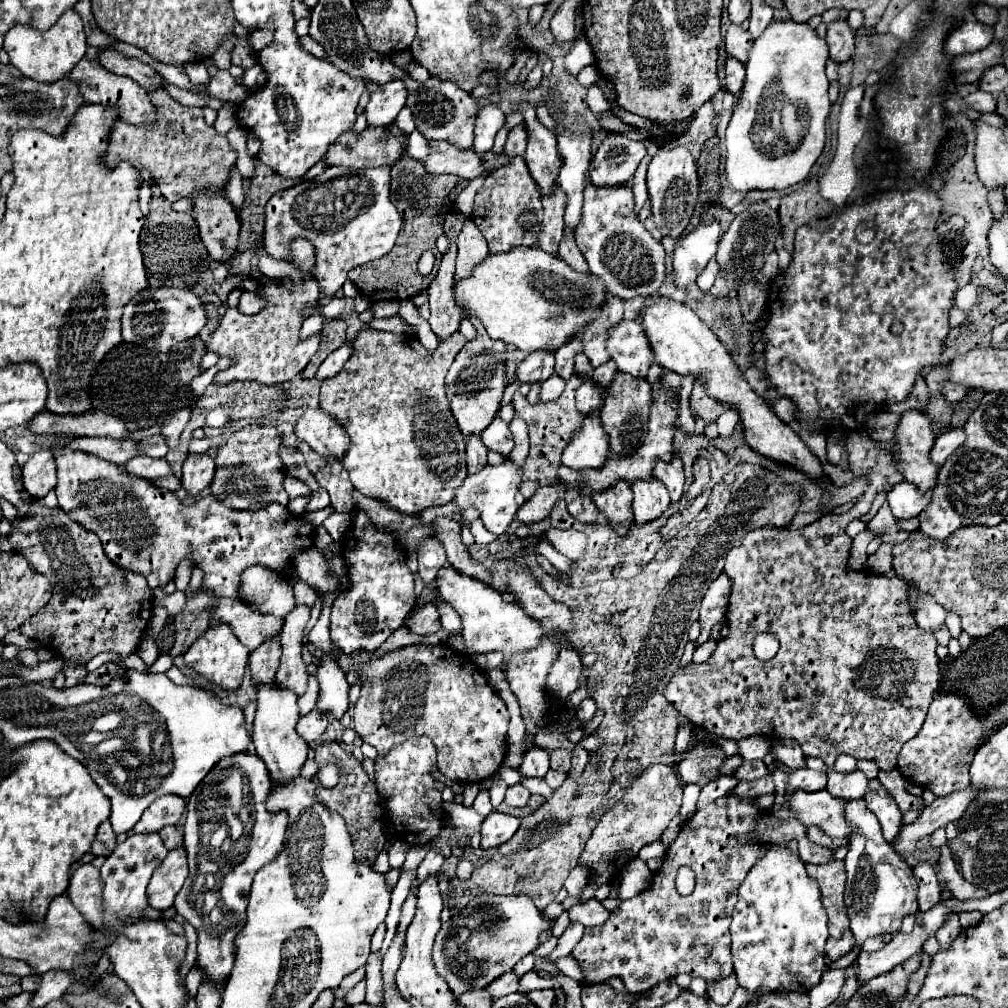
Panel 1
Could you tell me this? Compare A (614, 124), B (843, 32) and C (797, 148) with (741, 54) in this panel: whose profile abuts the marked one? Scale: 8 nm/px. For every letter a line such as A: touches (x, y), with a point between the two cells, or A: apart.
A: apart
B: apart
C: touches (748, 52)

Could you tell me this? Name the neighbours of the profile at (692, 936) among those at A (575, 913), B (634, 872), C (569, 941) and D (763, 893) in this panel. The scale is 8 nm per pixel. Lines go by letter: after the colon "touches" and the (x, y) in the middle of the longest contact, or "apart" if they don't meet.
A: touches (601, 924)
B: touches (639, 892)
C: touches (578, 941)
D: touches (734, 907)

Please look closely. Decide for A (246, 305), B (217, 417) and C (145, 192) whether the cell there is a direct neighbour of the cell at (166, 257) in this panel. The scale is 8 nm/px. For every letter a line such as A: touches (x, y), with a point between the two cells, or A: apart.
A: apart
B: apart
C: touches (148, 208)

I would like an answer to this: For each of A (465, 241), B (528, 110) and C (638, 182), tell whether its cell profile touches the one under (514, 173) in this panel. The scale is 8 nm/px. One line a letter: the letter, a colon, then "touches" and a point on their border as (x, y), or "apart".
A: touches (481, 233)
B: touches (532, 177)
C: apart

